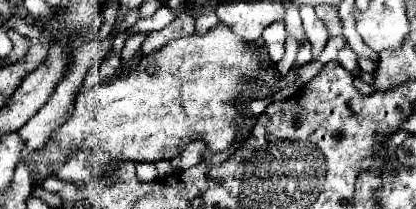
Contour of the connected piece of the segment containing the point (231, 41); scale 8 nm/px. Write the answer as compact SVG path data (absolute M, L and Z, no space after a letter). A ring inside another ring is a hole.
M218 24L216 28L208 30L204 36L192 34L186 38L178 38L168 42L158 52L144 56L132 70L120 72L108 82L100 82L92 88L80 88L74 98L74 108L70 118L60 124L52 136L46 140L40 152L30 152L26 166L32 174L34 186L40 186L48 176L58 170L72 152L78 150L102 150L110 156L110 164L118 162L158 162L158 160L172 160L178 156L180 150L192 140L202 140L210 152L224 152L236 140L234 116L238 114L240 106L234 106L236 100L244 98L246 82L244 76L258 76L262 84L274 86L278 84L276 68L260 68L260 60L268 58L268 54L252 44L242 42L236 34Z

